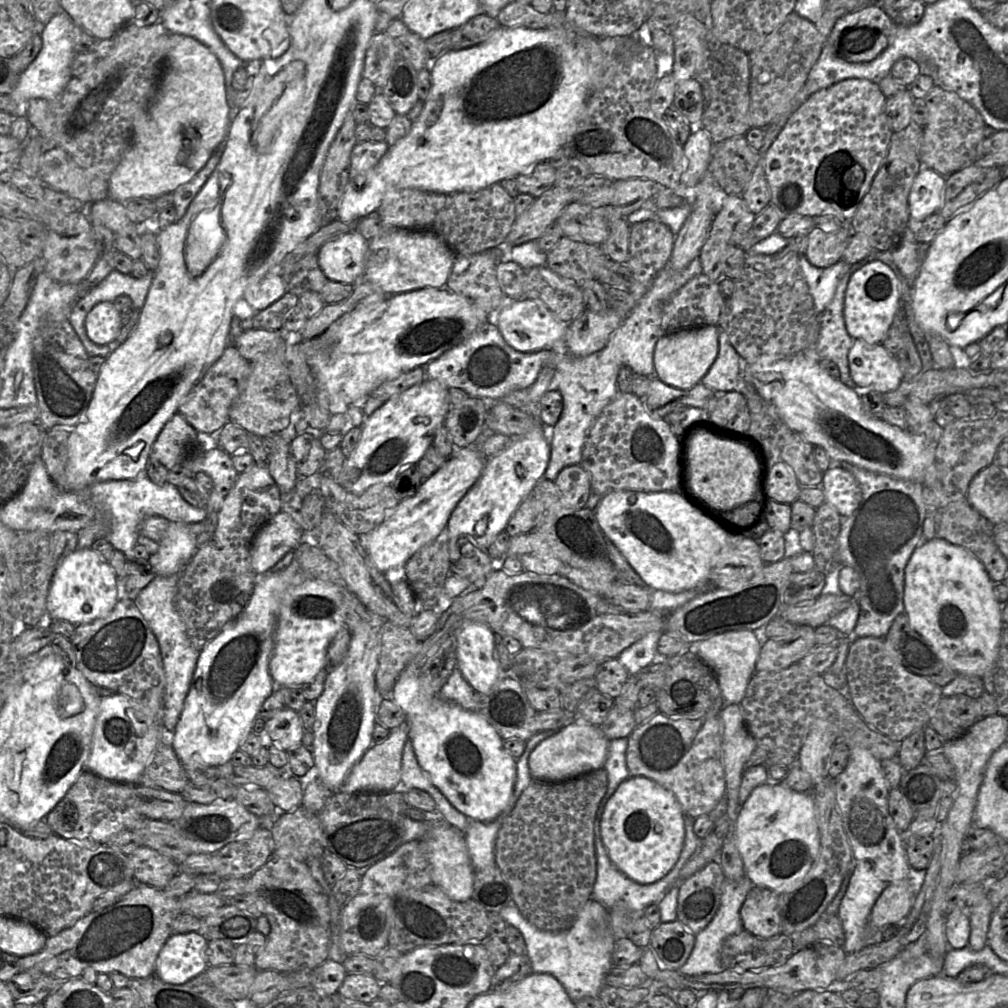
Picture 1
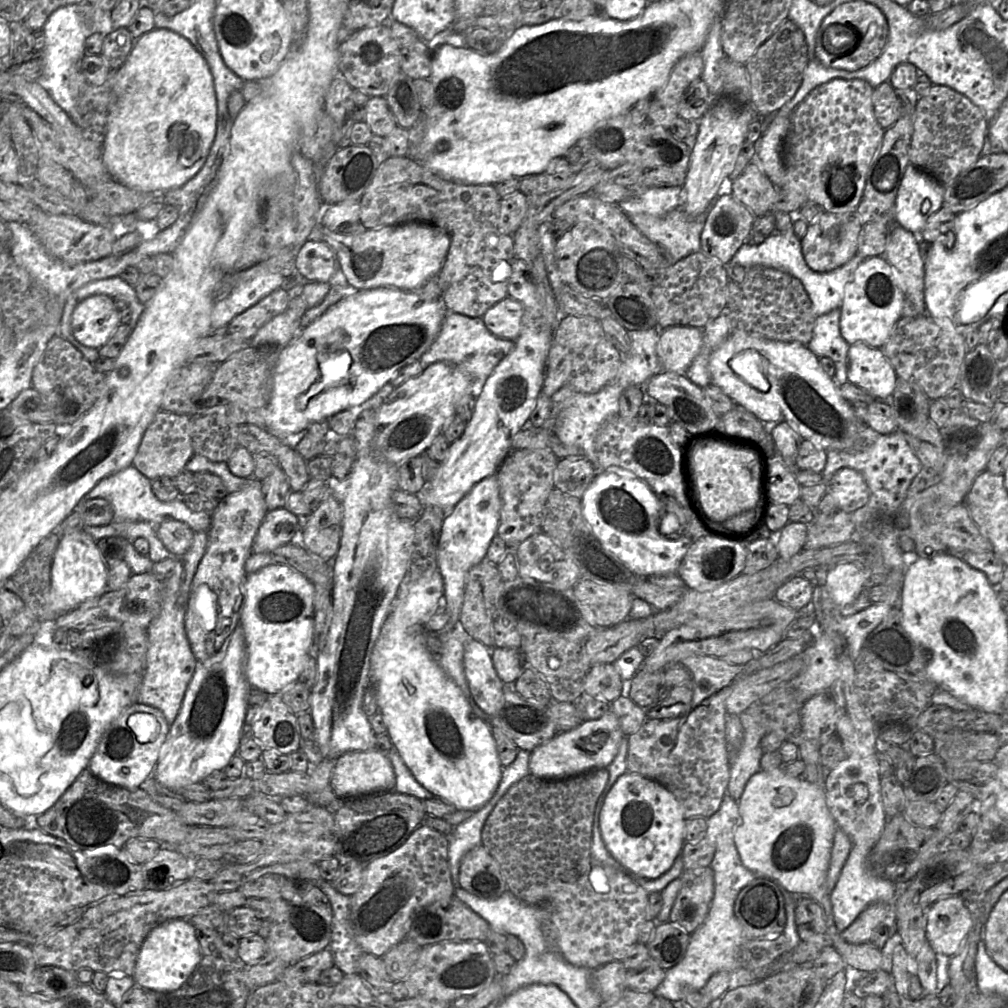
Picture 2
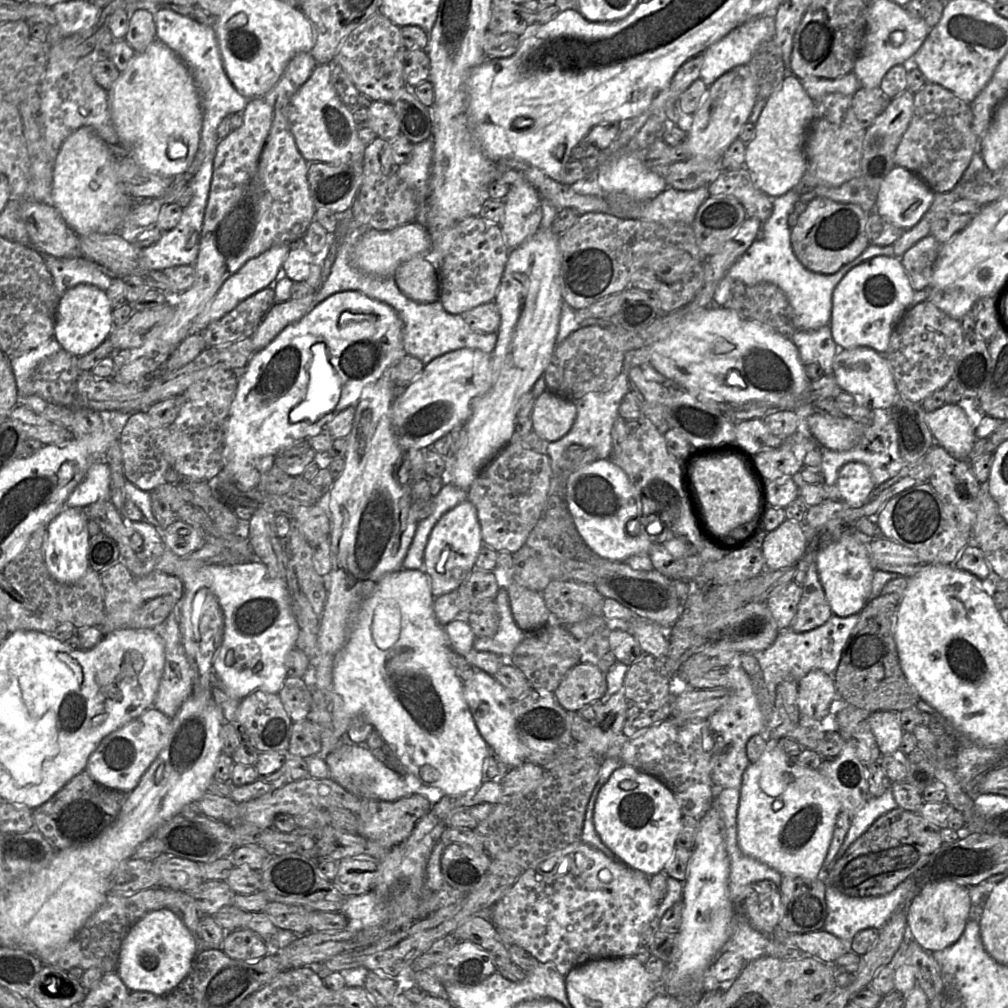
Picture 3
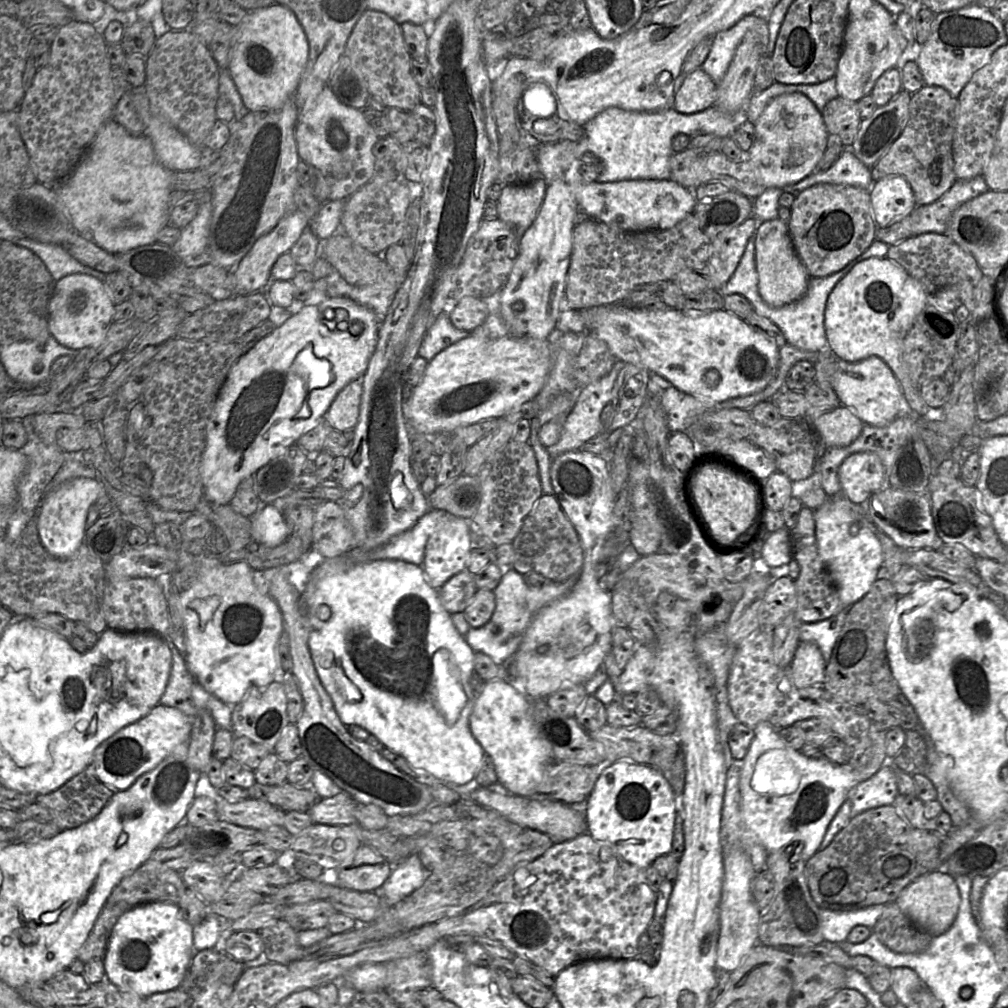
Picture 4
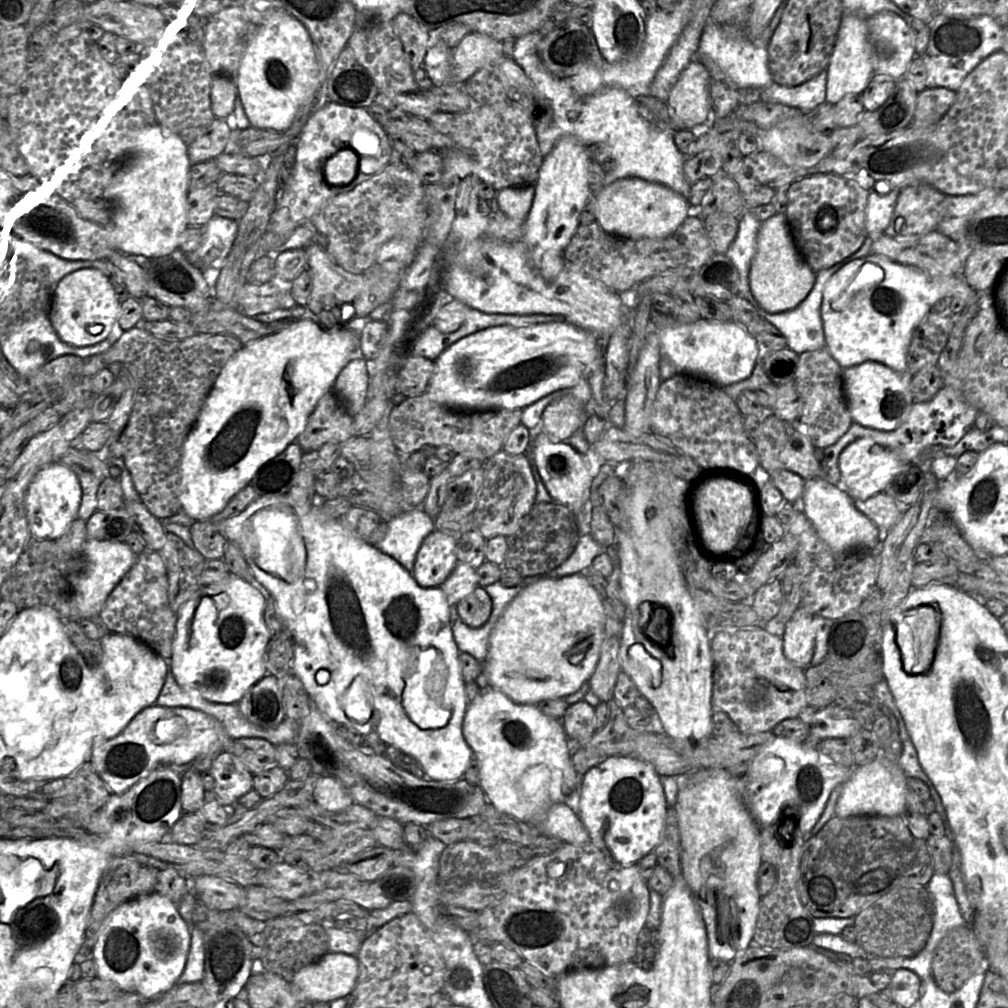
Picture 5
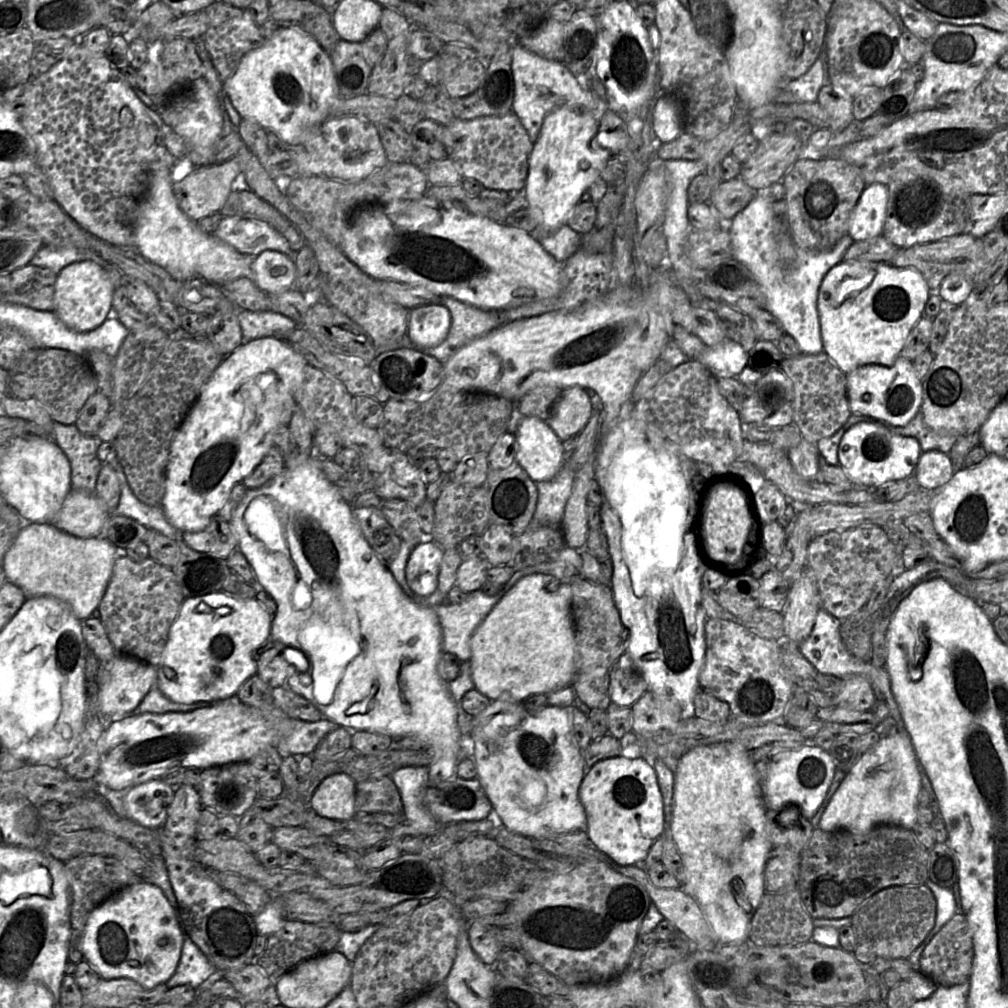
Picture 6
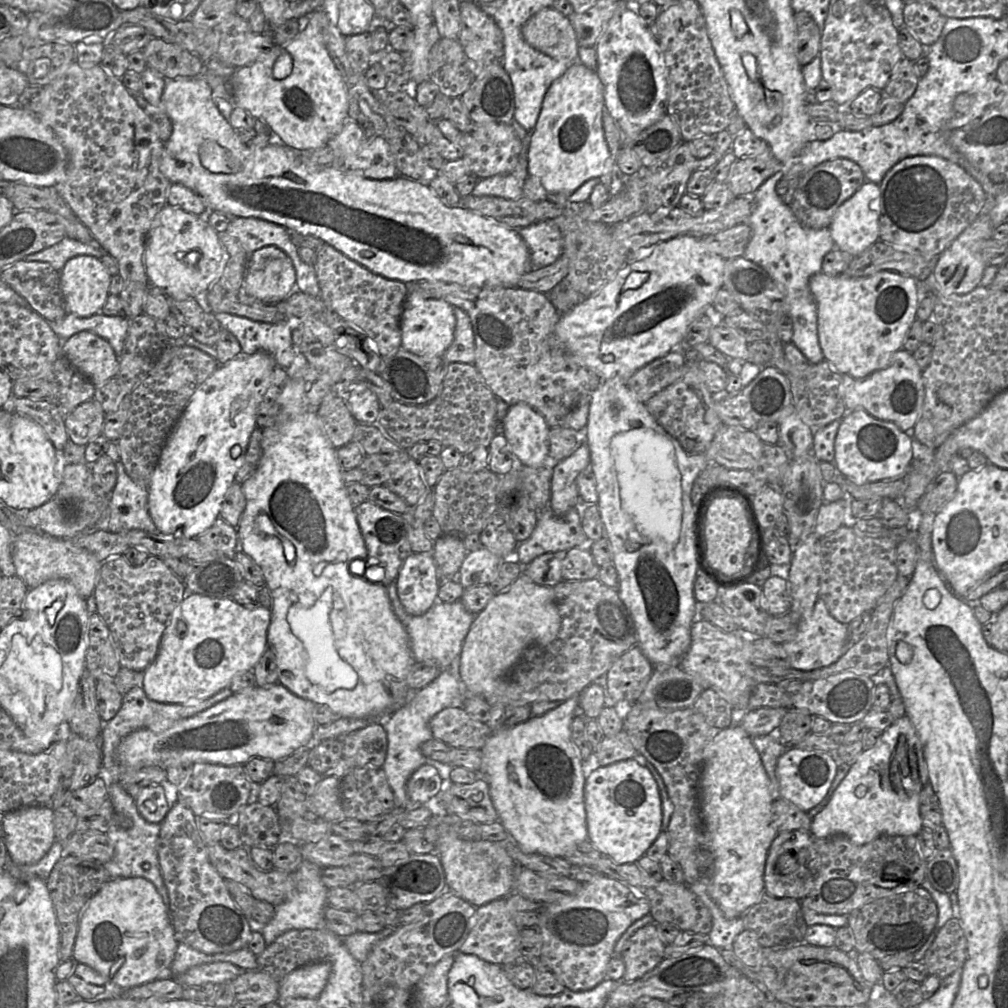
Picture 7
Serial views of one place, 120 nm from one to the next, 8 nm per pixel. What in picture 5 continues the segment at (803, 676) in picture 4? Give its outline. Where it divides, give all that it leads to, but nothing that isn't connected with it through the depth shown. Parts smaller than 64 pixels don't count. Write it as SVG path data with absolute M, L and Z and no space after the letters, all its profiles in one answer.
M801 606L783 630L784 655L794 665L803 669L810 666L815 650L814 618L815 616Z

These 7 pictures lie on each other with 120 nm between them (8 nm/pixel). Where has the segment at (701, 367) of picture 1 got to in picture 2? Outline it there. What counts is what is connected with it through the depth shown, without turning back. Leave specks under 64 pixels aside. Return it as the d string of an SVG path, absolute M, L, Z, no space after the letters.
M693 326L660 329L657 352L663 370L684 374L699 355L703 336L703 329Z

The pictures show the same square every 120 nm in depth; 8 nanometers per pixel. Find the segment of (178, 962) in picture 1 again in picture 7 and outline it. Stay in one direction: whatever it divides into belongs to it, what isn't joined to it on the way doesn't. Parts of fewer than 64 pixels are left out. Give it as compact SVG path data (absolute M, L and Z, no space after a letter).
M120 877L106 882L90 899L78 924L72 959L90 966L111 985L127 989L158 979L172 979L170 967L178 944L181 943L175 939L170 910L156 887L142 877Z

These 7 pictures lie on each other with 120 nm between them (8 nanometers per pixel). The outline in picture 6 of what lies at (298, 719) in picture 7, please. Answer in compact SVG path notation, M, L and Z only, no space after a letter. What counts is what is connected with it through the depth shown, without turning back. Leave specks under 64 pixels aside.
M242 702L185 713L130 714L121 720L113 721L101 736L98 742L100 767L93 779L99 785L104 785L114 791L128 791L174 771L204 770L213 766L247 762L264 748L274 745L274 731L267 726L261 711Z

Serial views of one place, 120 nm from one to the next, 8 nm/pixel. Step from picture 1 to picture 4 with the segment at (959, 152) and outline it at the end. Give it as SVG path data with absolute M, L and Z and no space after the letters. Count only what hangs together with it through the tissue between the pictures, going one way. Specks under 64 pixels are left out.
M924 85L913 93L905 128L872 167L873 181L898 175L909 183L917 205L937 200L957 180L952 152L956 119L957 99L943 87Z

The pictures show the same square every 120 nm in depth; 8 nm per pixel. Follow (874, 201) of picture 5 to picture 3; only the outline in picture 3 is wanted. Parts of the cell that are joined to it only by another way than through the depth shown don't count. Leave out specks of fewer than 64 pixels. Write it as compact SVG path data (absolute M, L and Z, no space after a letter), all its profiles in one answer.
M895 166L879 188L875 212L885 221L907 230L922 219L935 195L919 176Z

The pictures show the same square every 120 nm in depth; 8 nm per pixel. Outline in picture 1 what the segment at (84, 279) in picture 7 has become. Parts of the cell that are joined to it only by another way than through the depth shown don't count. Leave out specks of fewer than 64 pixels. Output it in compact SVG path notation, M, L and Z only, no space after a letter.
M100 302L89 311L84 325L86 334L93 343L109 344L116 339L122 326L120 312L113 302Z

